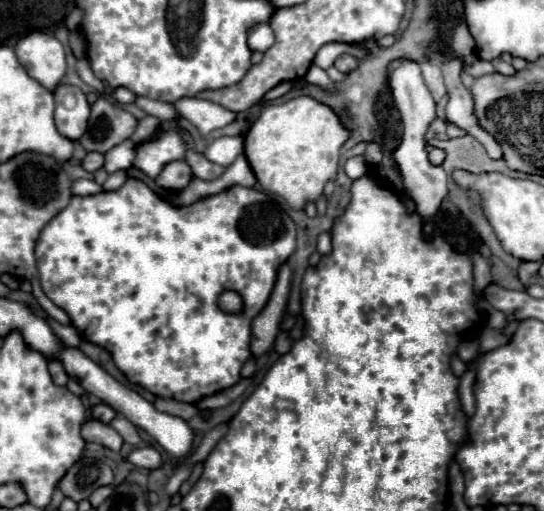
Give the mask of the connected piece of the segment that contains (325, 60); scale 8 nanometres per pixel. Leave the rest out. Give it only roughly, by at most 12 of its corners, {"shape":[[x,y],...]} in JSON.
{"shape":[[327,43],[313,63],[329,69],[341,53],[355,53],[363,59],[363,49],[347,43]]}

